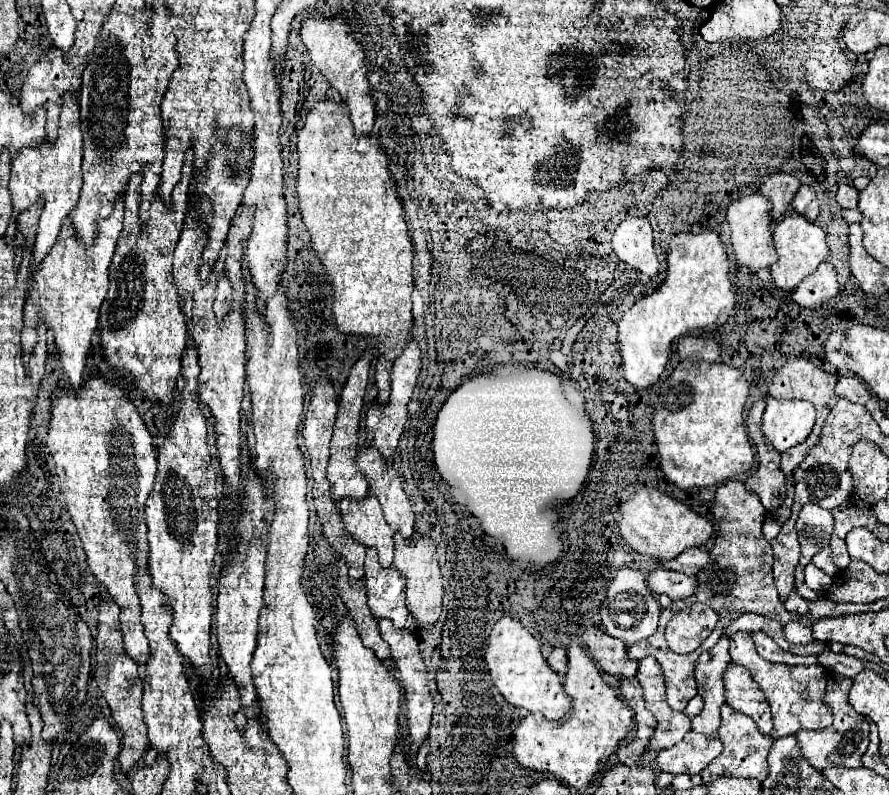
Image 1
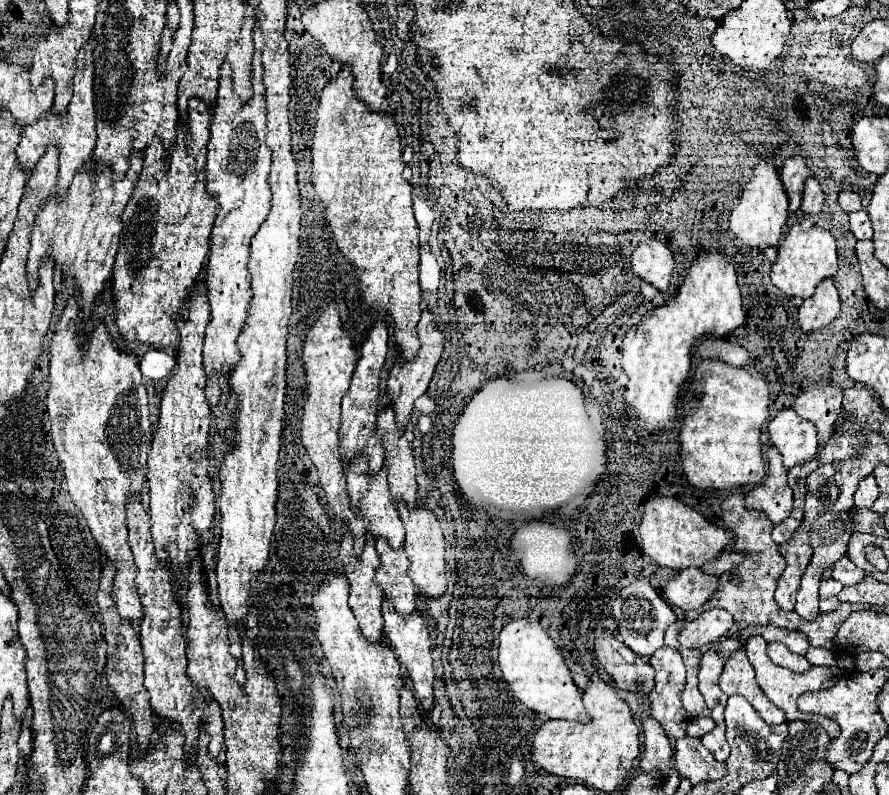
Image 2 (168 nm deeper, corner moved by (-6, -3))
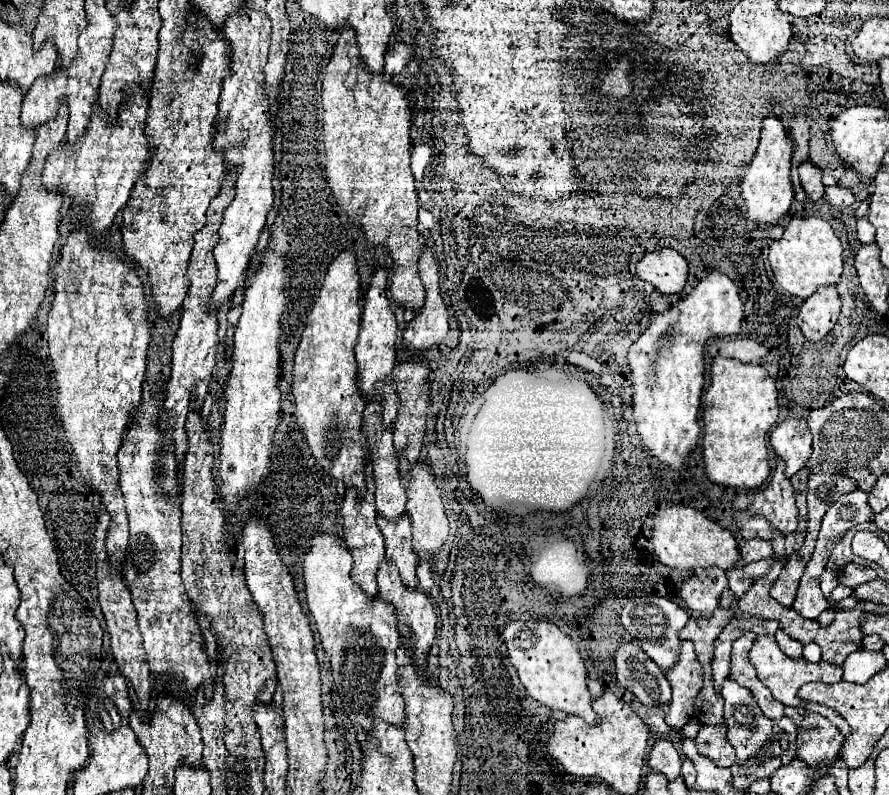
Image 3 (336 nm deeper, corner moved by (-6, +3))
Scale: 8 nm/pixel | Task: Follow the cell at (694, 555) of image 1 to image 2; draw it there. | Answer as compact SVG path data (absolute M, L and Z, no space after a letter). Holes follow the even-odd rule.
M725 552L723 556L715 558L715 562L709 562L707 566L703 566L703 570L705 570L707 574L721 576L723 572L727 572L727 570L735 568L737 564L741 564L743 556L745 556L745 554L741 554L741 552Z

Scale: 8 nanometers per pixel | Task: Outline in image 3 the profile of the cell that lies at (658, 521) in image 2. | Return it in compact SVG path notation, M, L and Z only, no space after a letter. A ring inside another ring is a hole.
M675 504L671 508L663 508L657 512L651 540L657 558L669 568L693 572L693 570L717 566L727 570L739 560L735 536L729 530L721 528L717 522L705 518L699 510L685 504Z

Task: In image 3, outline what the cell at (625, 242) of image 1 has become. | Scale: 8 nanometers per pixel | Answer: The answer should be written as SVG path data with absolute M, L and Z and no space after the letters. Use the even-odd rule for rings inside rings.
M661 248L643 256L643 260L639 260L637 276L641 280L651 282L663 294L679 294L687 282L687 260L673 248Z

